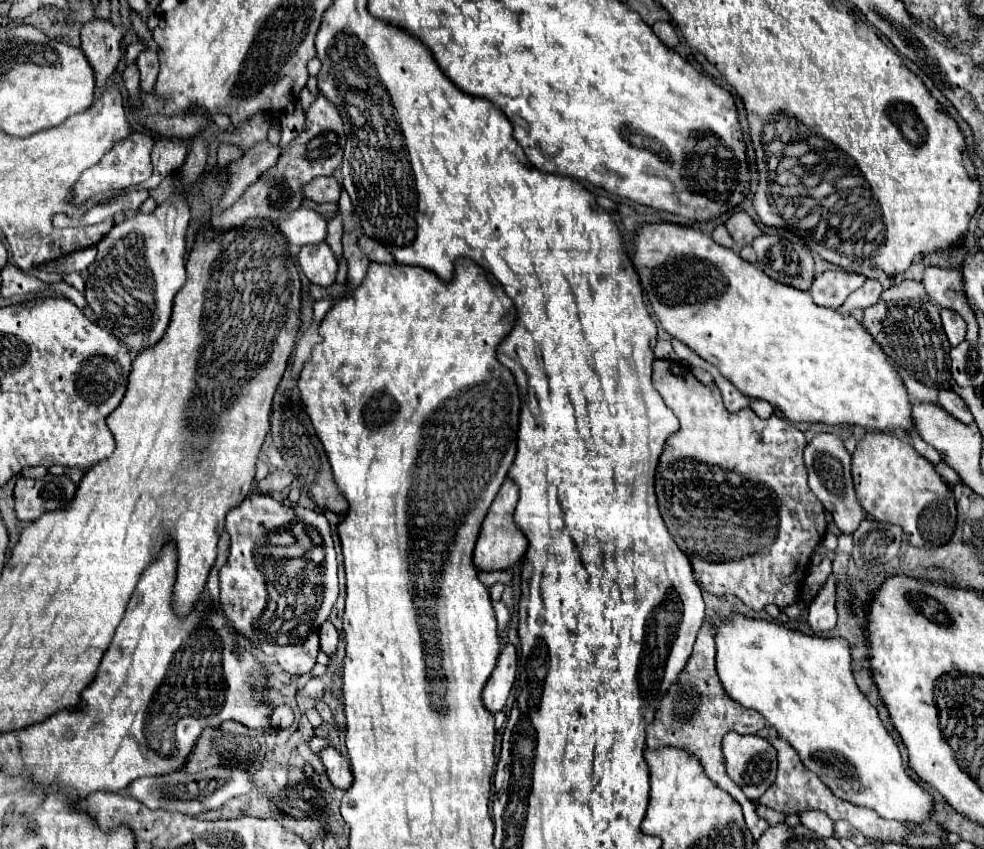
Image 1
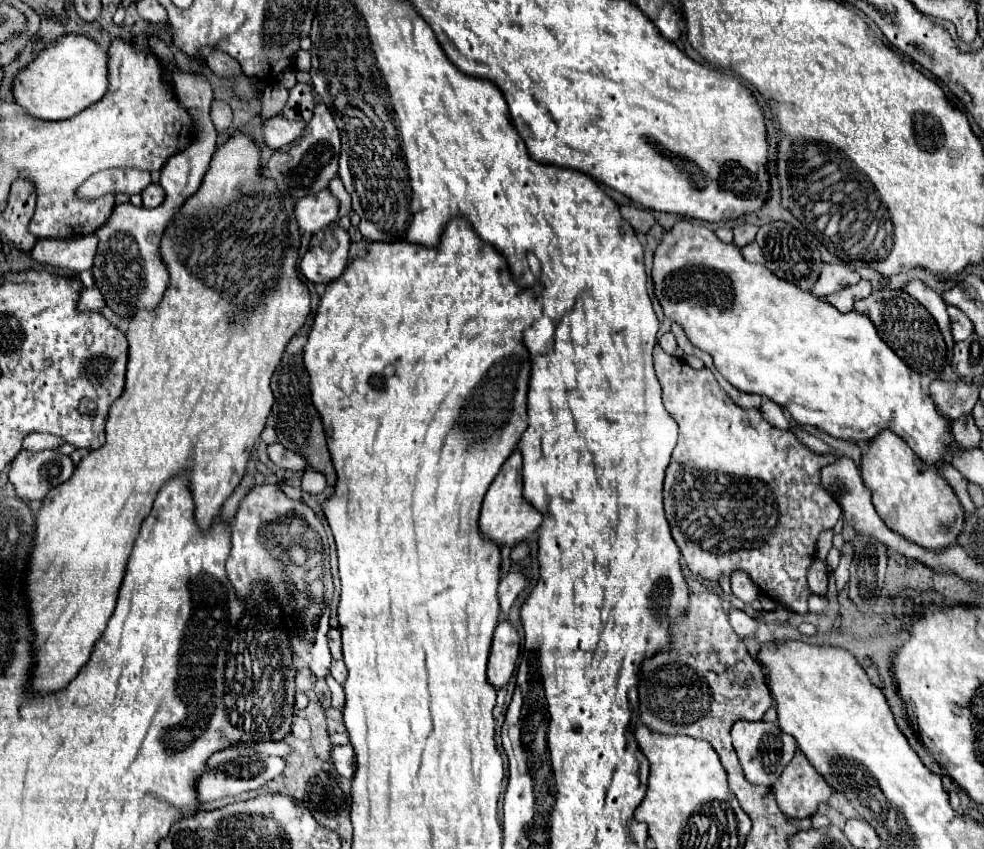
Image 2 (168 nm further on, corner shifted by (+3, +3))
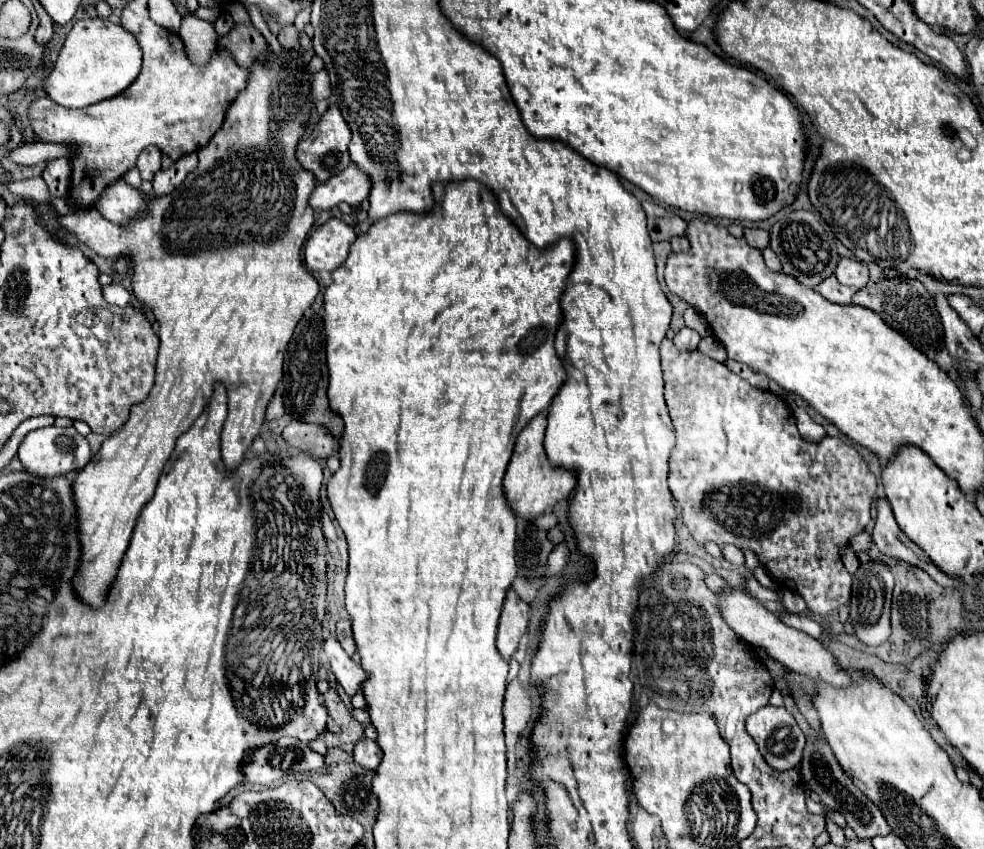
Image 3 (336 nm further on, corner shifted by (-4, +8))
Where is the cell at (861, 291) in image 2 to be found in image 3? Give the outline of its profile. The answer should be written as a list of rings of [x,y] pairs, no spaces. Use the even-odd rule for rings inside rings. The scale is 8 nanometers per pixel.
[[[828,277],[828,279],[824,279],[818,287],[816,287],[816,291],[820,293],[820,295],[824,295],[828,301],[832,301],[832,303],[852,303],[852,297],[854,297],[854,293],[858,291],[856,287],[846,287],[846,285],[840,285],[838,281],[836,281],[836,277]]]

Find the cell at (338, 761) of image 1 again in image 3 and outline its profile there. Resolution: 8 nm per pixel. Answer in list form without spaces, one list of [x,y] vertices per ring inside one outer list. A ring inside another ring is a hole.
[[[360,739],[352,751],[354,755],[354,761],[364,767],[364,769],[376,769],[376,765],[380,765],[380,747],[374,743],[374,741],[368,741],[368,739]]]

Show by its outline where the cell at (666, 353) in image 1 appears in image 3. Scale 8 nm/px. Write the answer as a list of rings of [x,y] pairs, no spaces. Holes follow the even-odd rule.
[[[682,327],[682,329],[676,333],[676,337],[674,337],[674,345],[676,345],[680,351],[694,351],[694,349],[698,347],[700,339],[702,339],[702,337],[700,337],[696,331],[692,331],[692,329],[688,329],[688,327]]]

